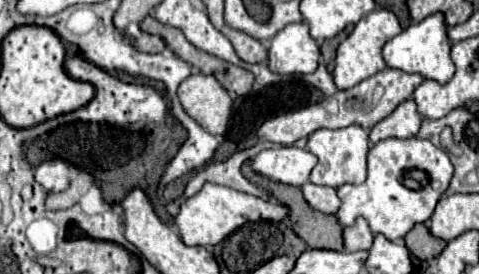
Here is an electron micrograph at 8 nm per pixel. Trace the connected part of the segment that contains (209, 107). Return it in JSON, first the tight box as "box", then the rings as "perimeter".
{"box":[177,75,231,135],"perimeter":[[[189,75],[177,89],[179,101],[189,117],[193,117],[211,135],[223,135],[229,123],[231,97],[207,75]]]}

